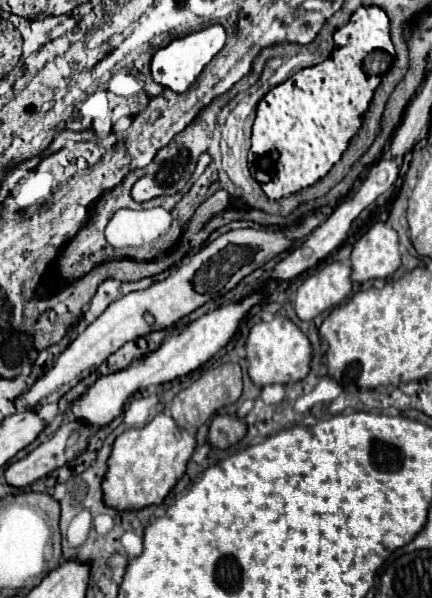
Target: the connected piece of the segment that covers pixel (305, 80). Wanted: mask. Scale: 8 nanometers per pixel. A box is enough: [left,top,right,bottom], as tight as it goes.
[250,6,393,200]

